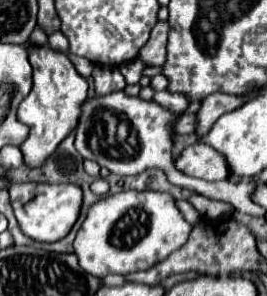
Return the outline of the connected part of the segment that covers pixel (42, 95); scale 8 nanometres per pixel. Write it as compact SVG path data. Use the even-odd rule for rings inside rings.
M49 46L29 48L29 62L33 66L33 88L17 110L19 122L29 126L29 136L19 146L19 150L23 154L23 164L29 168L37 168L77 126L77 118L81 116L81 106L87 100L89 86L87 80L77 74L69 58L61 52L49 50Z

